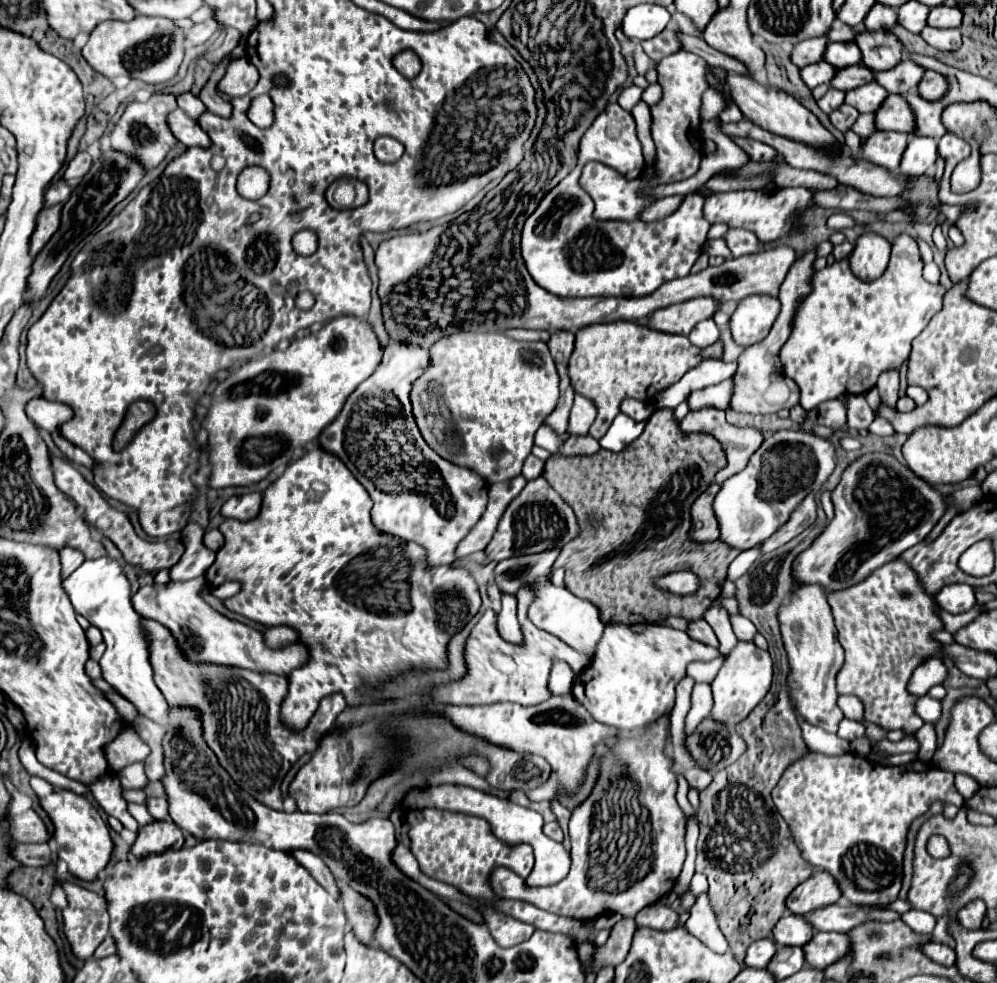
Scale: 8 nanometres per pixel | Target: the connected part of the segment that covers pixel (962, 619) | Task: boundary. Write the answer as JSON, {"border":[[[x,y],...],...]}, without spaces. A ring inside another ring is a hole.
{"border":[[[976,605],[974,609],[970,609],[970,611],[966,611],[966,613],[960,613],[960,615],[952,615],[952,613],[946,613],[946,611],[938,609],[938,611],[936,611],[936,615],[942,619],[942,623],[944,623],[944,629],[946,629],[946,631],[956,633],[956,631],[958,631],[958,629],[962,629],[964,625],[968,625],[974,617],[978,617],[978,615],[980,615],[980,607]]]}

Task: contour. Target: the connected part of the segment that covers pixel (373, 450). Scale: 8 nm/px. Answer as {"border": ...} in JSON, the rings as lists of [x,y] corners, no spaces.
{"border":[[[390,341],[380,361],[382,377],[378,375],[376,369],[362,385],[358,385],[358,389],[346,399],[346,405],[340,411],[340,415],[320,433],[318,441],[326,451],[338,455],[352,471],[352,475],[368,491],[370,499],[374,501],[372,525],[380,533],[386,533],[390,537],[418,543],[420,547],[426,549],[428,565],[436,567],[436,565],[450,565],[456,559],[454,557],[456,543],[476,525],[478,517],[486,509],[488,483],[478,473],[438,457],[438,453],[428,449],[426,441],[422,441],[422,435],[418,433],[418,427],[414,423],[408,391],[410,383],[422,373],[426,363],[428,363],[428,349],[410,343]]]}

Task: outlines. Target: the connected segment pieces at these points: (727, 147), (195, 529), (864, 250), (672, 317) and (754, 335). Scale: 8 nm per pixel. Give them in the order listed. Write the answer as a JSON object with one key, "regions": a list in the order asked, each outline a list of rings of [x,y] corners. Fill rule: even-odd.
{"regions":[[[[704,121],[702,133],[704,133],[704,137],[710,137],[716,143],[716,151],[703,154],[700,169],[696,174],[684,181],[646,189],[642,195],[650,196],[654,200],[670,195],[685,196],[687,190],[697,190],[702,187],[718,171],[726,168],[738,168],[750,161],[748,153],[742,147],[738,147],[730,137],[718,133],[718,127],[714,123]]],[[[196,523],[184,527],[184,547],[186,551],[180,561],[172,567],[174,581],[188,581],[206,573],[208,565],[214,563],[216,553],[208,549],[203,543],[204,529]]],[[[864,233],[858,237],[856,247],[850,253],[852,273],[860,281],[874,281],[884,273],[888,257],[890,257],[890,243],[878,233]]],[[[698,297],[686,303],[678,303],[678,305],[670,305],[654,311],[644,325],[648,329],[662,331],[662,333],[688,335],[698,321],[712,317],[716,309],[718,309],[718,303],[714,303],[712,297]]],[[[754,295],[742,299],[730,317],[732,339],[742,347],[750,347],[762,341],[778,313],[780,301],[770,295]]]]}

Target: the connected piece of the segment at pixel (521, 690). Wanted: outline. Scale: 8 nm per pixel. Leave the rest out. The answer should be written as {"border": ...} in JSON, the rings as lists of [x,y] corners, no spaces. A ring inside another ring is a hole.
{"border":[[[521,587],[516,594],[517,617],[524,636],[524,645],[510,645],[502,641],[496,633],[496,617],[494,611],[488,609],[484,617],[474,625],[470,631],[466,645],[464,645],[464,663],[466,663],[466,677],[460,681],[450,681],[448,685],[434,685],[428,689],[428,695],[442,703],[452,705],[486,705],[486,703],[498,703],[498,701],[512,701],[520,705],[538,705],[540,701],[546,701],[550,697],[546,683],[548,675],[552,671],[552,665],[556,661],[564,661],[570,665],[574,675],[580,675],[580,671],[588,665],[590,659],[570,649],[560,639],[552,637],[550,633],[538,629],[528,619],[528,605],[534,597],[532,587]]]}

